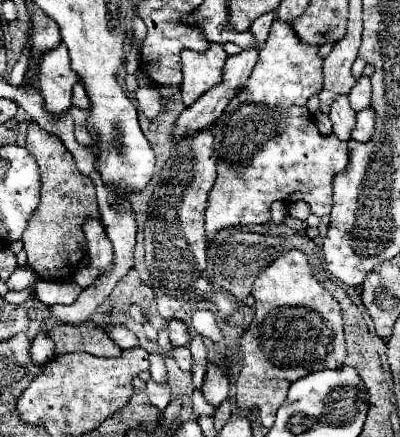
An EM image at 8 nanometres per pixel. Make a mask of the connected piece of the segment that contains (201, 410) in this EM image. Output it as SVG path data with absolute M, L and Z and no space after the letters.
M195 390L195 392L193 392L193 412L195 412L197 418L199 418L199 416L213 416L215 410L217 410L217 408L213 408L213 406L203 398L201 390Z

